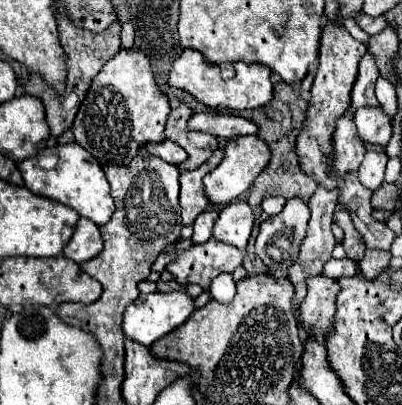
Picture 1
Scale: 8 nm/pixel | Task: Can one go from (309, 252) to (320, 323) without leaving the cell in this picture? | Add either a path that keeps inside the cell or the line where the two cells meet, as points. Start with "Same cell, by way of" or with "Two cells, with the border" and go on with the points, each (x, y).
Two cells, with the border (296, 311), (300, 308), (301, 302), (304, 302), (304, 299), (308, 294), (307, 280), (310, 277), (323, 274)

